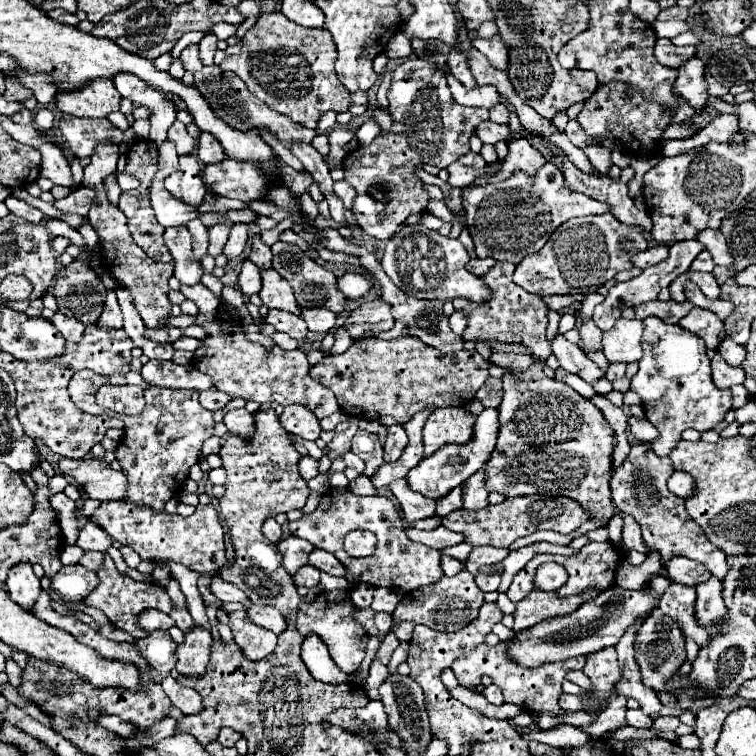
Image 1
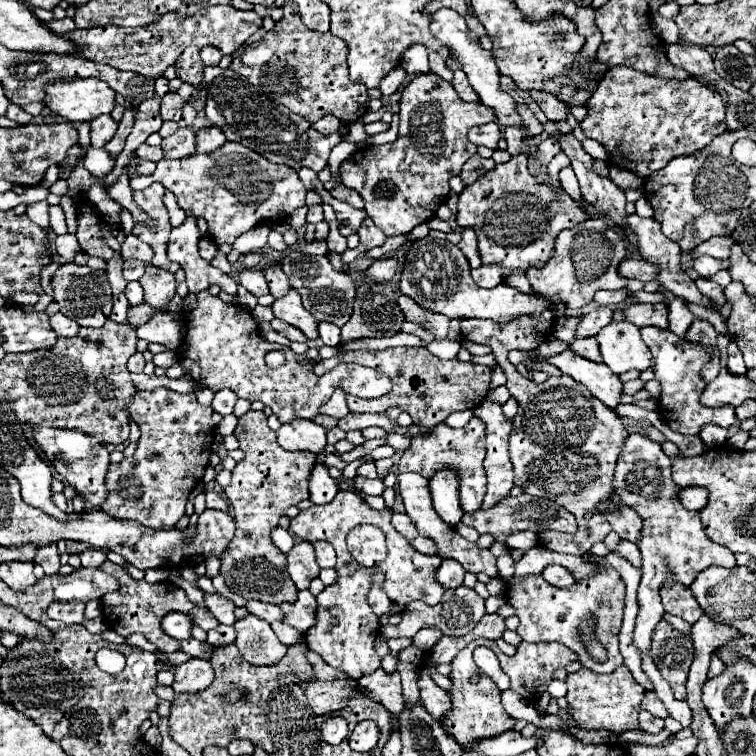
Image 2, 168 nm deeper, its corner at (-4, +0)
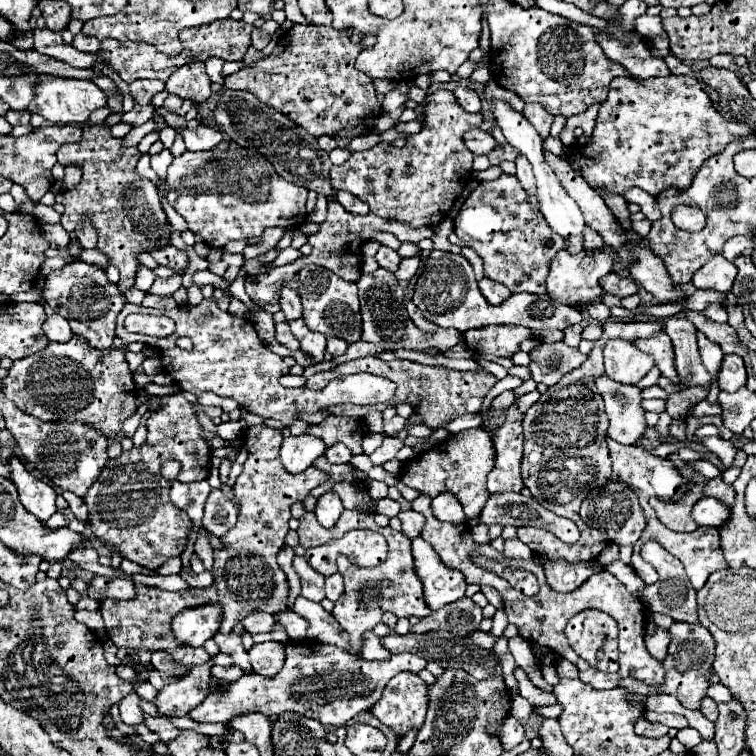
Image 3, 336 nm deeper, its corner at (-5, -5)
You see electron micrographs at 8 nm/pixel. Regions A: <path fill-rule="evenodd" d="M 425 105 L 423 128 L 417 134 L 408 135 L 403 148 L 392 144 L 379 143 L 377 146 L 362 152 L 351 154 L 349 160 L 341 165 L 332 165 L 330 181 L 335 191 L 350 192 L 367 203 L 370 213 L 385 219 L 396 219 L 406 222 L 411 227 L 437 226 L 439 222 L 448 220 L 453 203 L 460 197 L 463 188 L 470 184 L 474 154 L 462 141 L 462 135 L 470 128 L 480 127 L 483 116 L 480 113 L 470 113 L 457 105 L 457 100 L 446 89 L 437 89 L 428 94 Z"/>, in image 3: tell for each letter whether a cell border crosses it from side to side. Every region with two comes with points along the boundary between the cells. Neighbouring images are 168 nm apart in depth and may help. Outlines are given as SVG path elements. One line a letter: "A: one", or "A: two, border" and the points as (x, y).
A: one

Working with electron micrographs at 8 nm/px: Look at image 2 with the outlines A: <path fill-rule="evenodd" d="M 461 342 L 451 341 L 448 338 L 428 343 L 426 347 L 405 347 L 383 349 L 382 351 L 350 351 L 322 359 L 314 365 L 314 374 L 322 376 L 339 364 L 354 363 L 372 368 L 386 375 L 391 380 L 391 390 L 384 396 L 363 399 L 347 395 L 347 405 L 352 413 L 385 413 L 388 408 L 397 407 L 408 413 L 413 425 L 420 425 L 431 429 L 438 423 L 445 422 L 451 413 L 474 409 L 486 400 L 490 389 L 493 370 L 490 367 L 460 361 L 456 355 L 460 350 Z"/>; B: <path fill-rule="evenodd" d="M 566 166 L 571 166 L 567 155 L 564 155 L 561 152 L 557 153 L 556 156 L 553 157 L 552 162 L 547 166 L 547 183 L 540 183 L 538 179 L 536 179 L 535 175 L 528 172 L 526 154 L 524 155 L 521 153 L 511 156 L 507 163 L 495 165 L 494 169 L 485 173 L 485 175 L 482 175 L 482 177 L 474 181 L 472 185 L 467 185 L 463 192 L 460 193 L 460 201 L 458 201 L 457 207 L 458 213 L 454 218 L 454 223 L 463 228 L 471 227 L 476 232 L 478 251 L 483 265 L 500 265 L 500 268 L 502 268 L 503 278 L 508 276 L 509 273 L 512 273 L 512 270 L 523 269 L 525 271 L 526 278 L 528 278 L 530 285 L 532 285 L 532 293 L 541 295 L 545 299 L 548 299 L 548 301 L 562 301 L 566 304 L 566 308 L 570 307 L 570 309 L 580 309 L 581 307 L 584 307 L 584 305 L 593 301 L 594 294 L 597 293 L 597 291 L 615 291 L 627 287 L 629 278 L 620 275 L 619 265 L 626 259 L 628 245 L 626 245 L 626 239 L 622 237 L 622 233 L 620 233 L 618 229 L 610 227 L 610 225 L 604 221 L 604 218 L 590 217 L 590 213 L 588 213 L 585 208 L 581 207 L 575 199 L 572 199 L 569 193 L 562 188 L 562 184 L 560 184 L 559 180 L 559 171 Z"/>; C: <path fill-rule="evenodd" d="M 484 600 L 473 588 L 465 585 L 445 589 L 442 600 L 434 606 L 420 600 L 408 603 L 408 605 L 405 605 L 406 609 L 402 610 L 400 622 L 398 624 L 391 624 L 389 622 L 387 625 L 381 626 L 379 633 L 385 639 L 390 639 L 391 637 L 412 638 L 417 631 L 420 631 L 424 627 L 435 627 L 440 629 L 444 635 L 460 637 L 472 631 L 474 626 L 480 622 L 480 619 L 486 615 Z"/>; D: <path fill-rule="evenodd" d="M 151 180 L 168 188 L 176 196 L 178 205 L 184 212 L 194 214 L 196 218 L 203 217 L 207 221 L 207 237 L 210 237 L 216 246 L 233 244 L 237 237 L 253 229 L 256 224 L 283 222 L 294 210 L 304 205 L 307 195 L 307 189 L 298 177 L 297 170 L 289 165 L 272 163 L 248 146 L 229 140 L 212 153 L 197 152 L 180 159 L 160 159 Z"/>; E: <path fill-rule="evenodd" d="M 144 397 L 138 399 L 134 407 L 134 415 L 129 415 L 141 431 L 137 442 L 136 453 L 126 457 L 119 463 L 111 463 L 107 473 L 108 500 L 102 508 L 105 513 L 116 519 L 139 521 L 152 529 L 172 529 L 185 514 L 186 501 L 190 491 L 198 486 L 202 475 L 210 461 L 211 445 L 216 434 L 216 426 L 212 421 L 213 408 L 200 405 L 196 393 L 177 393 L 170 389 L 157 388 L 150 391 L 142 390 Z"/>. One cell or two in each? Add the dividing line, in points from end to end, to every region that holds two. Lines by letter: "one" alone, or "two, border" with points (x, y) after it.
A: two, border (425, 347), (433, 354), (445, 360), (455, 359)
B: two, border (590, 217), (564, 228), (555, 237), (547, 260), (541, 265), (530, 266), (525, 272)
C: one
D: one
E: one

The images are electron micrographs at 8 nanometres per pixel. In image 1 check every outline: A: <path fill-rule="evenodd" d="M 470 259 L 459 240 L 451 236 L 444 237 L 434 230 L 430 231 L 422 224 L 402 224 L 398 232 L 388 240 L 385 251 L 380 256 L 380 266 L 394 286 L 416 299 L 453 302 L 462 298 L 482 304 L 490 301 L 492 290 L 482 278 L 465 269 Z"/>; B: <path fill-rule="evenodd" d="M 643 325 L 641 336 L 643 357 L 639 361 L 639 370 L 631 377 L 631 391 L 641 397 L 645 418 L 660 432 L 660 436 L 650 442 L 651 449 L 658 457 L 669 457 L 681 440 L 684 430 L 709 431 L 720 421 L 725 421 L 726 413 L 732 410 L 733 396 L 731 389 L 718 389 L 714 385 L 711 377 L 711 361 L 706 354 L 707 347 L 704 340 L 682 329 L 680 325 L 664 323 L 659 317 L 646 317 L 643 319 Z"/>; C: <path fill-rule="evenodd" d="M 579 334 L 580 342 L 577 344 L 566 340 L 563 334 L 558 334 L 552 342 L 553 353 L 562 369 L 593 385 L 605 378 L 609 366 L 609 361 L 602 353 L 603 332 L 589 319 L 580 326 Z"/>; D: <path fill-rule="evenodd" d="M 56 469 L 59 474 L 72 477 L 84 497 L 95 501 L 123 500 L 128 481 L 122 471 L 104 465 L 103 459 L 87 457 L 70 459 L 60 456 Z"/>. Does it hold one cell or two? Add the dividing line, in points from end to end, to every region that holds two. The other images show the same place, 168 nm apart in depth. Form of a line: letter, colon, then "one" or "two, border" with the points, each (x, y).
A: one
B: one
C: two, border (577, 343), (577, 346), (604, 372)
D: one

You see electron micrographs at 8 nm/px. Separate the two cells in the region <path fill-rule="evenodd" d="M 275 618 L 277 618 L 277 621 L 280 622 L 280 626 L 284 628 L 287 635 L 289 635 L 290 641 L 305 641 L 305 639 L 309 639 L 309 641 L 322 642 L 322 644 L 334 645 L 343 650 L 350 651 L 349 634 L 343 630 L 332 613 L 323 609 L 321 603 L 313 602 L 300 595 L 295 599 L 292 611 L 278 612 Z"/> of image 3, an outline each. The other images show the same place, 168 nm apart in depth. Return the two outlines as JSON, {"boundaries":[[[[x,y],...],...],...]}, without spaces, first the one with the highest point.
{"boundaries":[[[[298,596],[295,599],[292,612],[300,614],[309,623],[306,639],[334,645],[350,651],[350,636],[343,630],[332,613],[323,609],[321,603]]],[[[281,611],[275,616],[280,626],[289,635],[290,641],[305,641],[309,629],[309,623],[300,614],[292,611]]]]}

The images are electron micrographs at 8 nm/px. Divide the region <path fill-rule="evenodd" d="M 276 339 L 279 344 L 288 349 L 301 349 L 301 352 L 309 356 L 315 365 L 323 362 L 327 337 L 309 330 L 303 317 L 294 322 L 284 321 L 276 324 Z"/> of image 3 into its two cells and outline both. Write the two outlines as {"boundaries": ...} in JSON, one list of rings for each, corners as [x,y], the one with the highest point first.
{"boundaries":[[[[303,317],[290,322],[290,329],[299,340],[301,352],[304,352],[305,356],[309,356],[315,365],[323,362],[327,337],[324,334],[309,330]]],[[[288,321],[279,322],[276,324],[276,339],[279,344],[286,346],[288,349],[300,349],[299,340],[297,340],[297,337],[292,334],[290,322]]]]}

